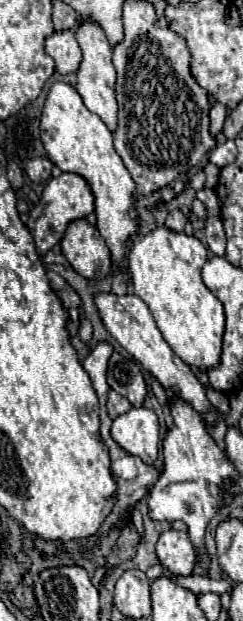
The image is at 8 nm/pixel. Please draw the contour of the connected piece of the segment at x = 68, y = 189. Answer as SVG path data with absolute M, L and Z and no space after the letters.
M62 173L60 177L50 179L48 185L44 187L40 201L32 207L32 211L28 215L28 223L26 223L30 235L34 237L36 251L40 255L46 255L54 245L58 245L64 239L64 233L72 221L84 219L92 211L94 211L94 197L82 177L78 177L74 173Z

